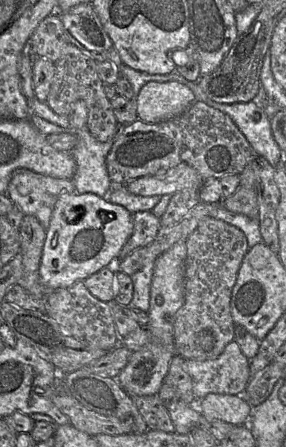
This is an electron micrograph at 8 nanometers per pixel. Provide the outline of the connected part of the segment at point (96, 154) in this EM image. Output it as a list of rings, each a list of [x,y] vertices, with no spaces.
[[[88,128],[74,131],[76,145],[70,150],[76,161],[76,171],[72,178],[75,193],[93,193],[103,196],[109,189],[111,180],[106,167],[106,157],[114,139],[100,142]]]

